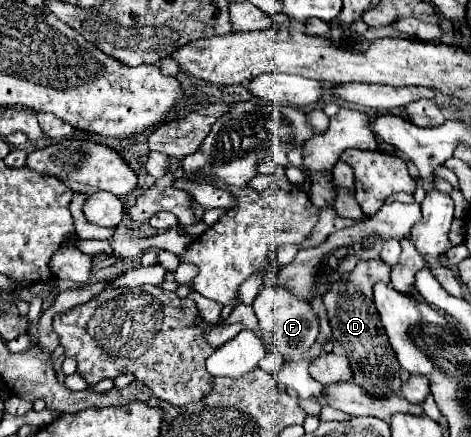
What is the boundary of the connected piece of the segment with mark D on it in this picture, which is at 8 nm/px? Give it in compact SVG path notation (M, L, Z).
M360 260L350 274L354 290L330 290L324 296L324 306L330 318L334 340L338 340L352 364L354 382L360 384L372 396L386 396L390 392L400 392L400 364L396 354L388 344L388 336L380 324L378 312L372 302L372 286L376 282L390 282L390 268L378 260Z

